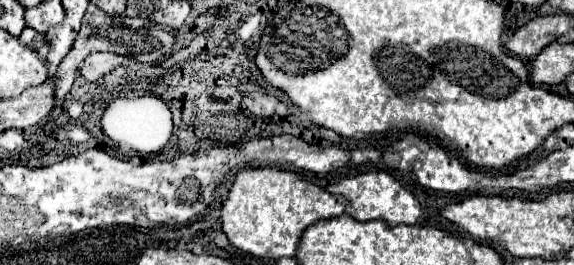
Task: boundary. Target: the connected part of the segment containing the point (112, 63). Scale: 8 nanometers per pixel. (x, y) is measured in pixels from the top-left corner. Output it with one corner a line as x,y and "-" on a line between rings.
91,53
83,67
81,67
81,75
87,81
97,81
101,79
105,73
109,73
111,69
119,67
119,65
127,65
129,57
125,55
117,55
117,53

